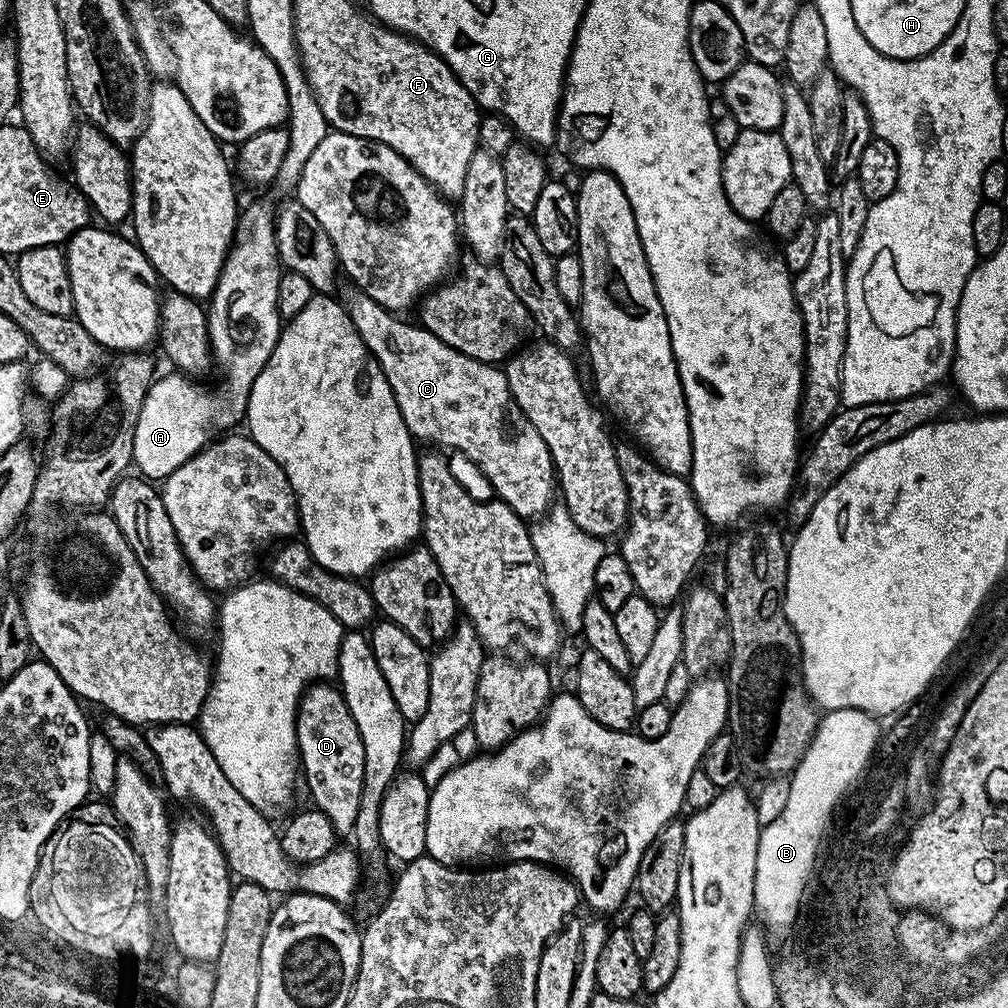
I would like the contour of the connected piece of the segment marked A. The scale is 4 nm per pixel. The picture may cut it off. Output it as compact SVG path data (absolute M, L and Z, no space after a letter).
M252 204L239 213L236 234L232 247L220 271L216 289L206 304L208 314L208 342L215 367L220 367L224 381L213 392L207 392L195 384L195 379L184 374L153 379L138 414L138 426L134 430L134 450L132 464L141 477L152 482L162 482L178 466L182 466L192 456L197 456L221 434L227 433L248 414L248 395L254 386L254 378L262 374L262 366L270 358L280 337L282 321L278 314L278 282L282 265L276 245L276 212L268 204Z

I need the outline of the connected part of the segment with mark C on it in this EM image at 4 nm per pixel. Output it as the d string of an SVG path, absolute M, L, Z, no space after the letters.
M348 287L344 296L342 295L344 309L350 314L362 342L378 362L382 374L386 374L390 390L410 435L417 441L425 440L428 446L441 444L436 446L461 452L470 463L480 467L481 474L496 491L493 493L505 504L510 505L520 517L543 516L554 500L552 455L546 442L542 442L542 434L534 430L534 422L530 422L530 418L522 414L518 402L512 397L508 379L504 377L503 371L495 364L483 364L474 358L463 356L458 350L446 346L446 342L430 334L430 330L426 330L419 323L407 324L406 321L400 320L404 318L395 312L389 312L359 288Z

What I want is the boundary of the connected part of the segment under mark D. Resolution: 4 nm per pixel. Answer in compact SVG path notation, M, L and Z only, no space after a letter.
M317 682L304 691L300 698L300 711L296 713L296 746L302 780L308 783L308 792L312 795L311 803L330 818L330 826L334 826L337 837L351 837L358 818L358 802L362 798L362 770L366 767L366 754L362 750L362 734L358 734L358 726L354 726L354 718L339 687Z

